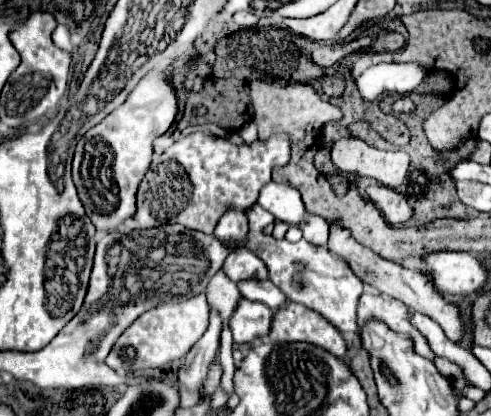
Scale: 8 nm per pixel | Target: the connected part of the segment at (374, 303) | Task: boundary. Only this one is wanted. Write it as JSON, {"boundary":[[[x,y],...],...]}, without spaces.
{"boundary":[[[364,292],[358,302],[358,324],[364,324],[364,320],[370,320],[370,318],[382,318],[392,330],[410,334],[414,338],[418,354],[434,360],[432,356],[434,352],[430,350],[426,338],[412,326],[408,308],[400,304],[398,300],[392,300],[392,298],[374,294],[374,292]]]}

